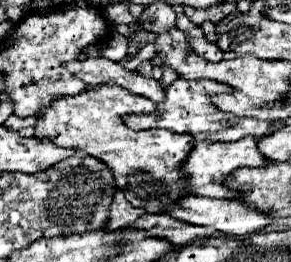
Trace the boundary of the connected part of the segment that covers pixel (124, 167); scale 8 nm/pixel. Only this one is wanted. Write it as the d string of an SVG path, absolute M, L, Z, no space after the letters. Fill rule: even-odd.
M87 85L81 95L67 95L57 97L51 101L49 107L45 107L37 117L39 123L35 125L35 139L51 139L57 147L67 149L83 149L91 157L107 163L111 169L117 187L125 193L125 199L131 201L135 207L145 209L147 213L161 213L161 207L167 207L169 203L175 203L177 199L185 197L187 191L183 191L183 179L179 179L179 163L191 153L191 147L195 139L191 135L179 135L175 131L131 131L123 123L125 113L153 113L157 109L155 103L149 99L137 97L127 93L123 87L115 85Z

